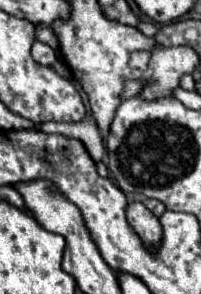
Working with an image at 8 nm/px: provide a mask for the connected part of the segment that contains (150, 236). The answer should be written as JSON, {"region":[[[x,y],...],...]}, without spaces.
{"region":[[[132,201],[126,209],[126,217],[132,229],[142,237],[142,241],[148,247],[156,247],[160,243],[160,237],[162,237],[160,221],[142,201]]]}

